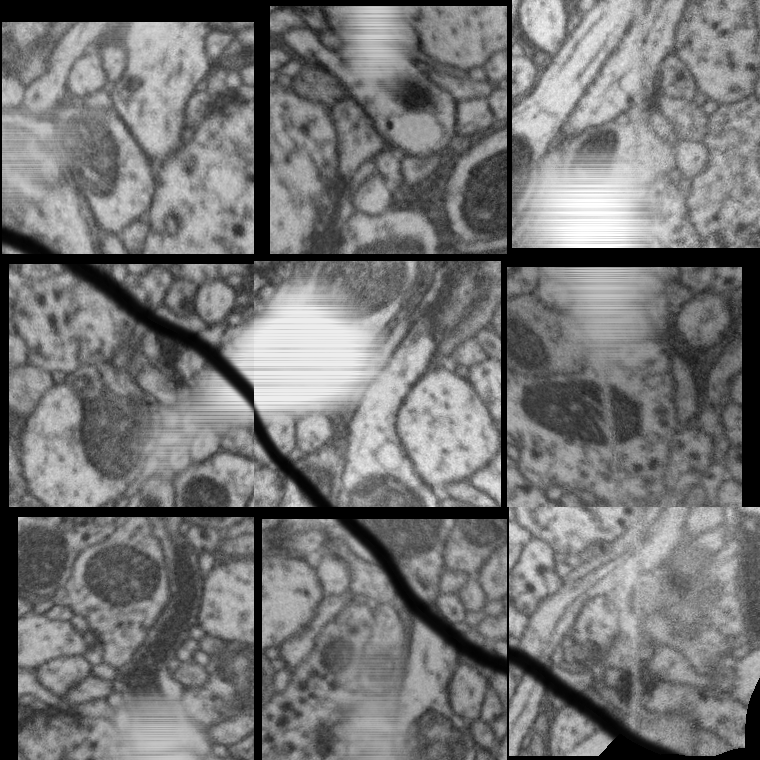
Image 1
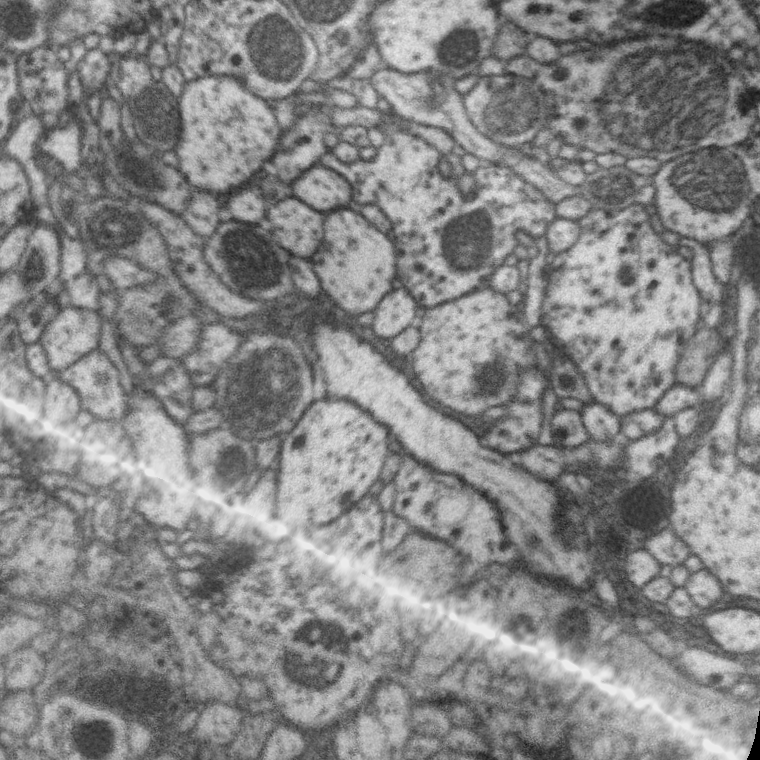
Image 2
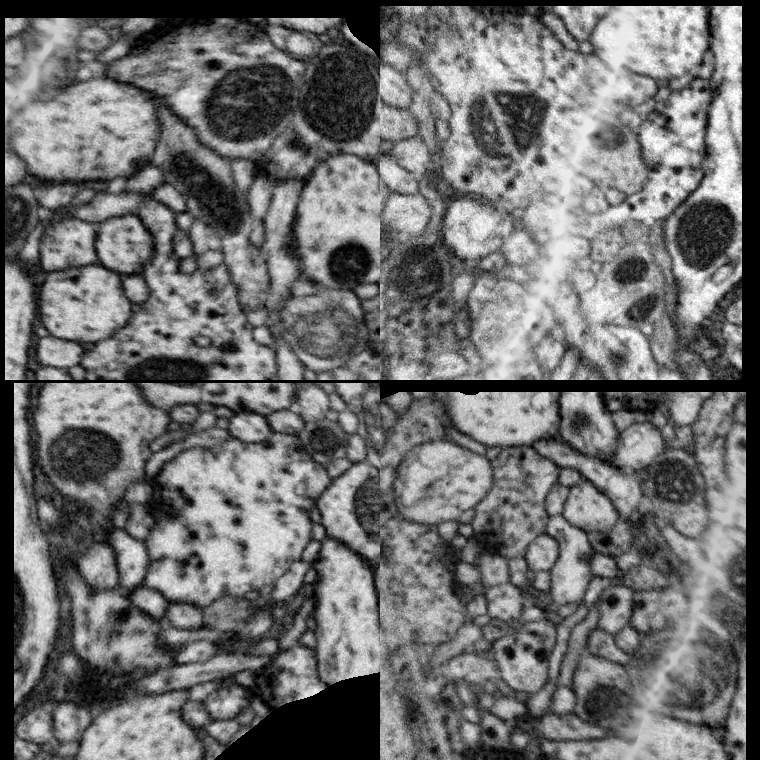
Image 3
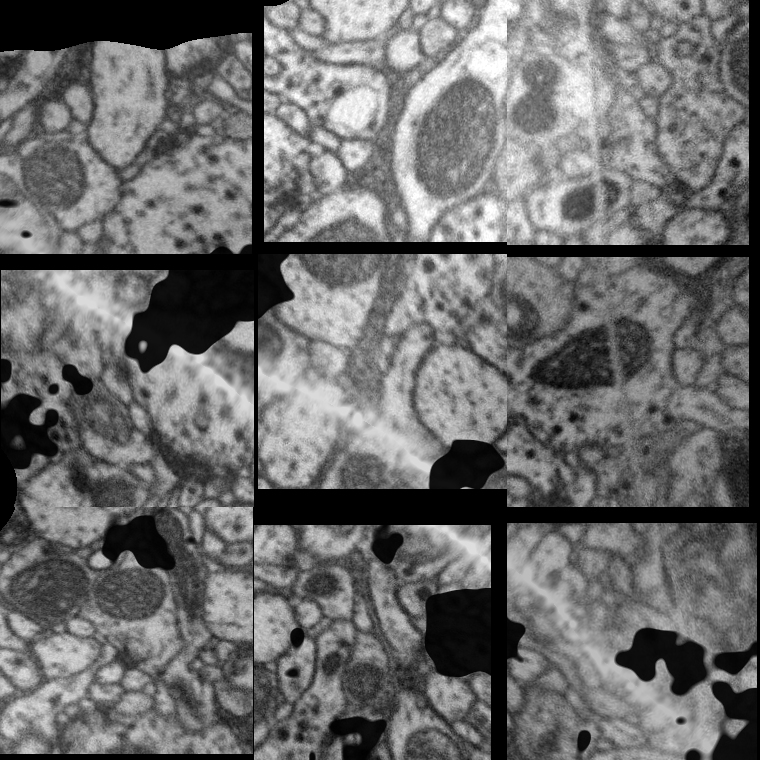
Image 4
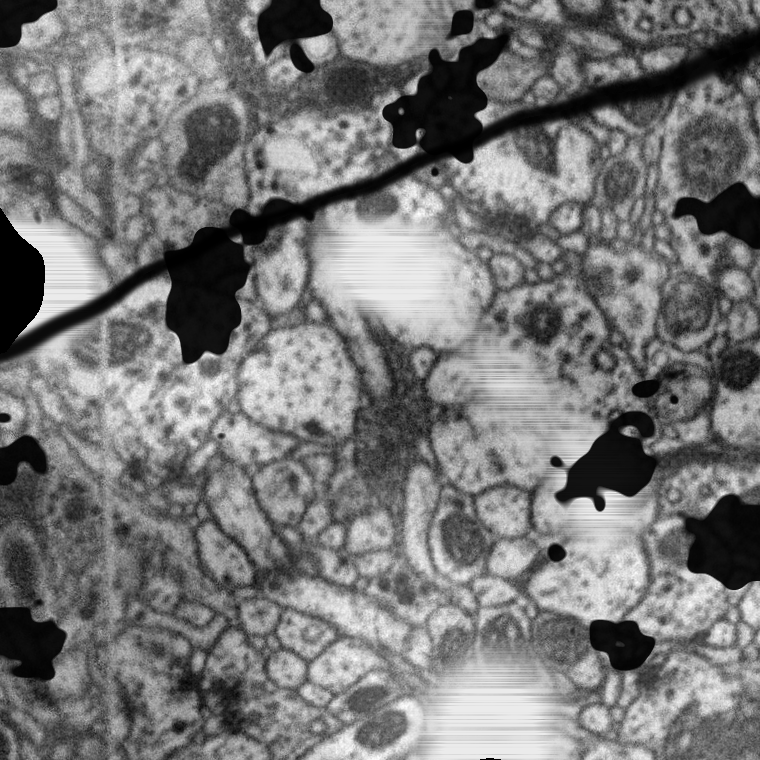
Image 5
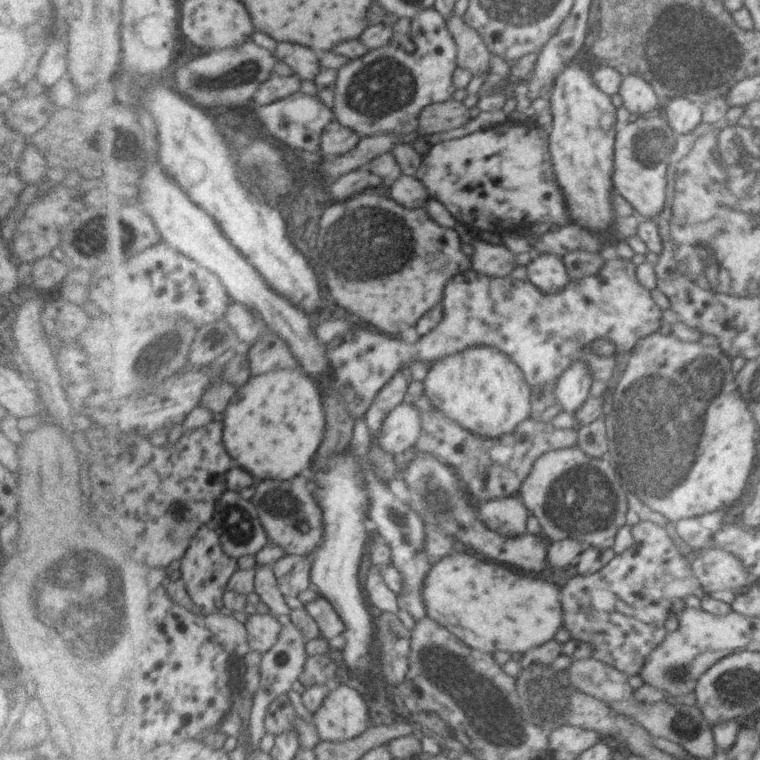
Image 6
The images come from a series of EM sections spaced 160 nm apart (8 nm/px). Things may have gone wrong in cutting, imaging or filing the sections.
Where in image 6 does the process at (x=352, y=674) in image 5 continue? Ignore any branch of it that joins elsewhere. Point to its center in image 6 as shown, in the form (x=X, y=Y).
(x=345, y=714)

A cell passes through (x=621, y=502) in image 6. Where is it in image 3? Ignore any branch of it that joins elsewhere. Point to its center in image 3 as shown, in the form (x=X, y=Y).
(x=123, y=247)

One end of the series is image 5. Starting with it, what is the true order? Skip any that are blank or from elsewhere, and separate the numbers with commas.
5, 2, 3, 4, 1, 6

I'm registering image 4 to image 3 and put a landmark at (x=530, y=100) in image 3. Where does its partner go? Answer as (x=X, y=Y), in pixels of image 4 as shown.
(x=573, y=373)

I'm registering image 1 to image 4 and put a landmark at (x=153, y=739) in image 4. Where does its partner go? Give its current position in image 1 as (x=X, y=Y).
(x=103, y=735)

